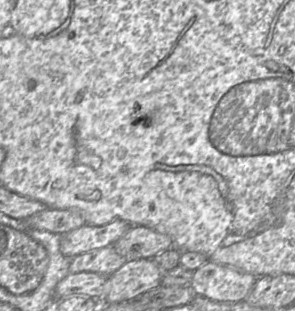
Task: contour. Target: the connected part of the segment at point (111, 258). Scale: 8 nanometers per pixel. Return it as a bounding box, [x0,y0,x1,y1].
[69,245,127,277]

